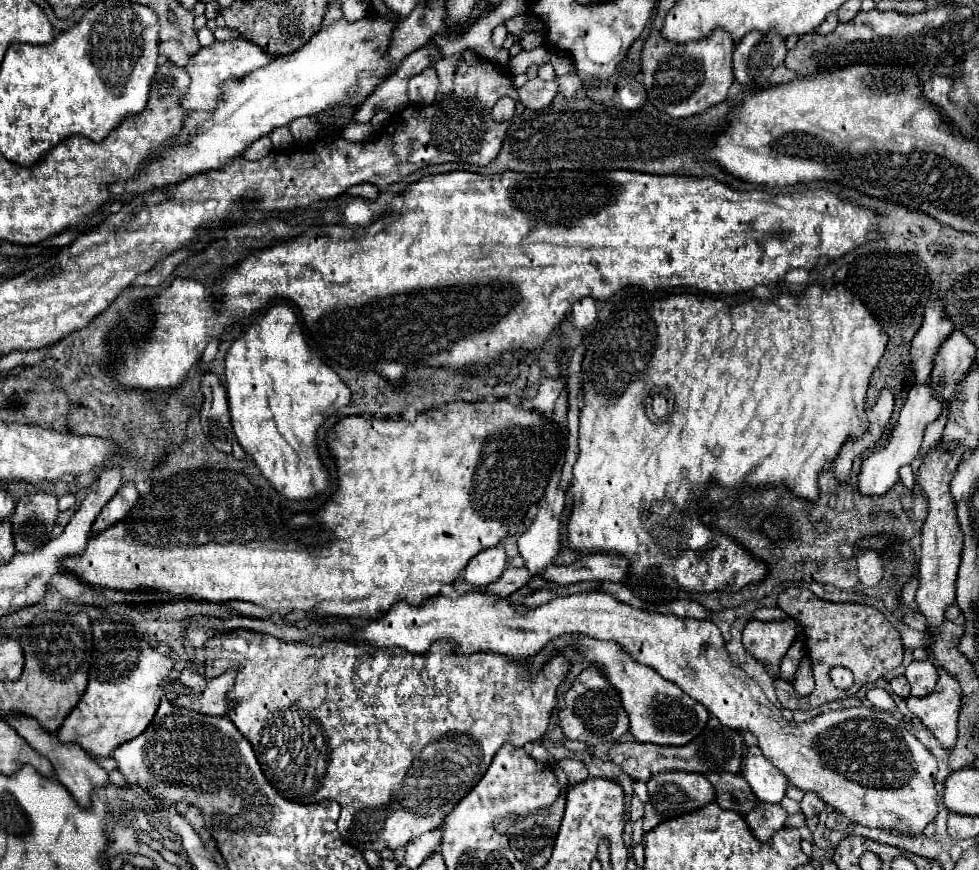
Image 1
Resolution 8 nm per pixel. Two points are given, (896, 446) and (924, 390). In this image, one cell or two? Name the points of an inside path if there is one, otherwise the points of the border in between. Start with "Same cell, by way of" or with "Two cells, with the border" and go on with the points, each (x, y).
Same cell, by way of (914, 420)

